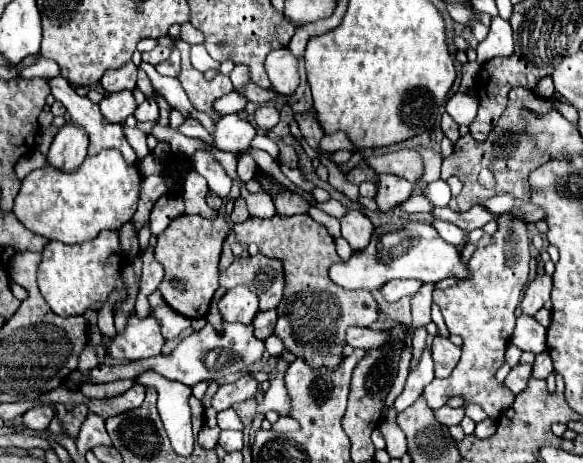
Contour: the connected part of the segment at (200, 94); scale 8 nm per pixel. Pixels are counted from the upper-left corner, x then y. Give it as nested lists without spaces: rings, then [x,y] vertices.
[[[172,37],[176,41],[176,47],[180,49],[182,53],[182,71],[180,71],[180,83],[186,91],[186,95],[190,97],[194,109],[198,111],[204,111],[208,113],[214,121],[218,121],[220,117],[216,117],[214,109],[212,109],[212,103],[222,97],[224,93],[232,91],[232,83],[230,83],[230,77],[228,75],[222,75],[218,73],[214,79],[206,81],[204,75],[200,71],[196,71],[190,63],[190,45],[180,41],[178,37]]]

